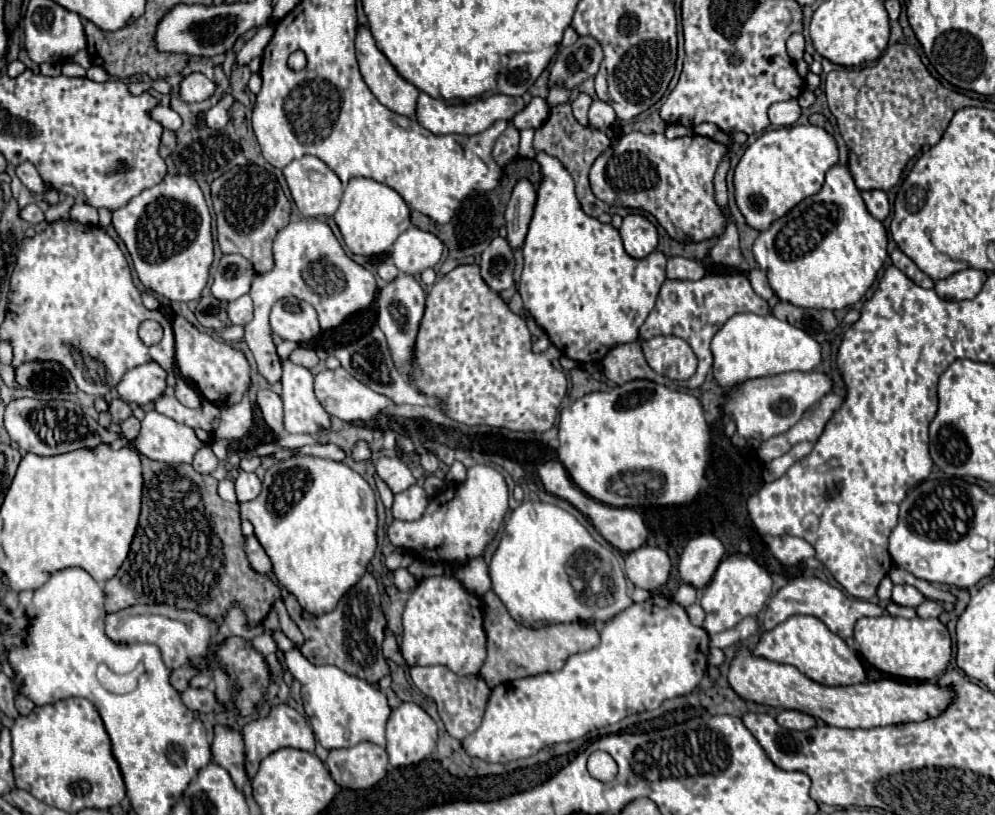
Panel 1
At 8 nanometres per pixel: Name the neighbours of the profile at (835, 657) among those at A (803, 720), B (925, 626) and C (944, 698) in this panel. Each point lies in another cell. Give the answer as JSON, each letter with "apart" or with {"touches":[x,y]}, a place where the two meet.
{"A":"apart","B":{"touches":[859,655]},"C":{"touches":[802,672]}}

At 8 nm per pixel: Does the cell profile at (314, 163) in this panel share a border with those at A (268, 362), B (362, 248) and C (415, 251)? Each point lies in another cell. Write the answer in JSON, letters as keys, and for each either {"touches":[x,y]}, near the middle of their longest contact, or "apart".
{"A":{"touches":[312,217]},"B":{"touches":[340,201]},"C":"apart"}

